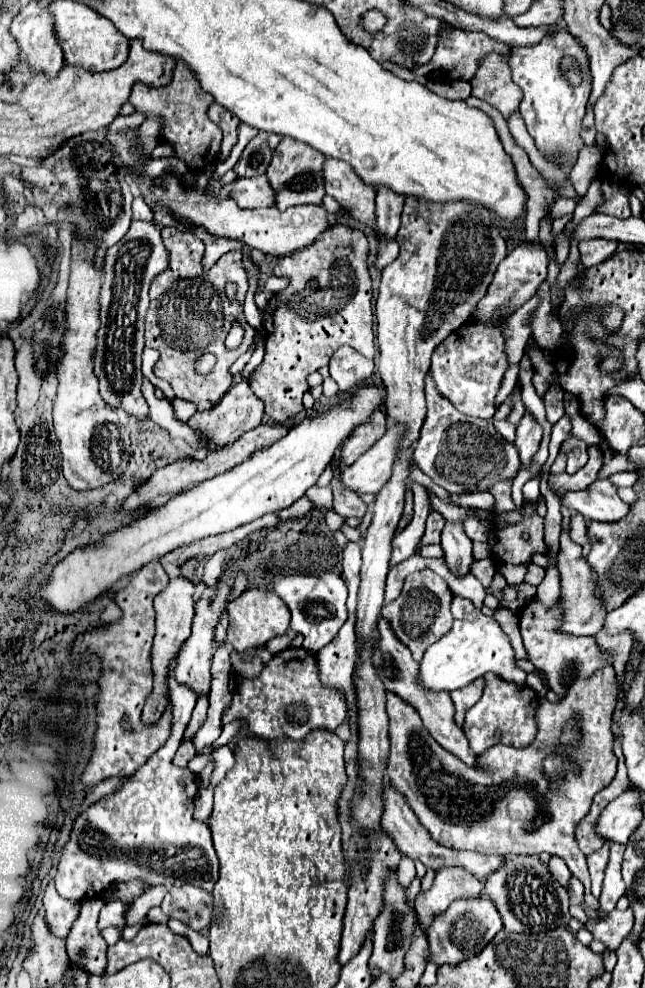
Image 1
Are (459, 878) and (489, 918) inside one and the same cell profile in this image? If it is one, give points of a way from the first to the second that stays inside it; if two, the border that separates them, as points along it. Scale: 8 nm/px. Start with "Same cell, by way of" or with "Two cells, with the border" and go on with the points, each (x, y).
Two cells, with the border (428, 927), (430, 927), (431, 921), (437, 915), (443, 914), (443, 911), (450, 907), (452, 902), (464, 898), (475, 898), (483, 893)

